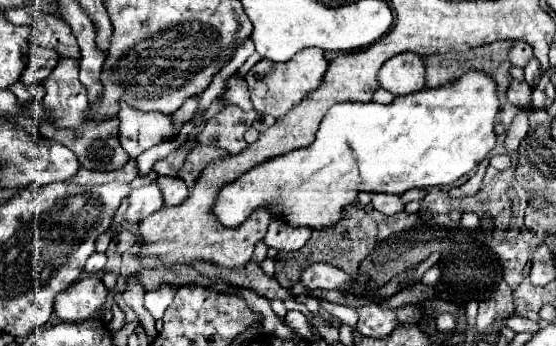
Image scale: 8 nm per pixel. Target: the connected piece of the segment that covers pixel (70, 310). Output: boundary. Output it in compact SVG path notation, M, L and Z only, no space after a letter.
M97 276L79 278L55 300L55 314L63 322L83 322L99 314L107 304L109 290Z

